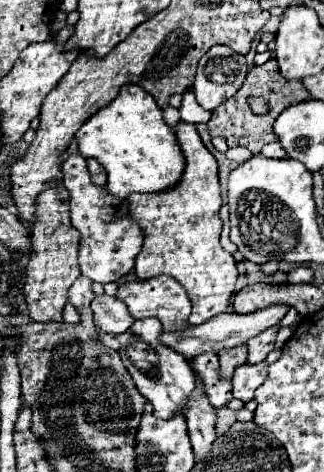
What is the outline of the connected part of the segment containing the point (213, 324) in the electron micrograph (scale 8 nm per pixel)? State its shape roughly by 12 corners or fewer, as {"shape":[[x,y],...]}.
{"shape":[[288,304],[218,314],[200,326],[162,332],[186,358],[246,344],[278,324]]}

